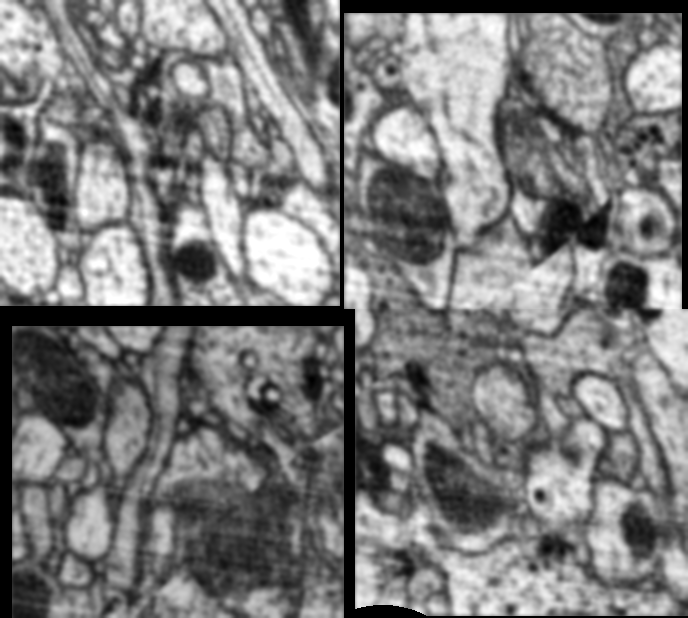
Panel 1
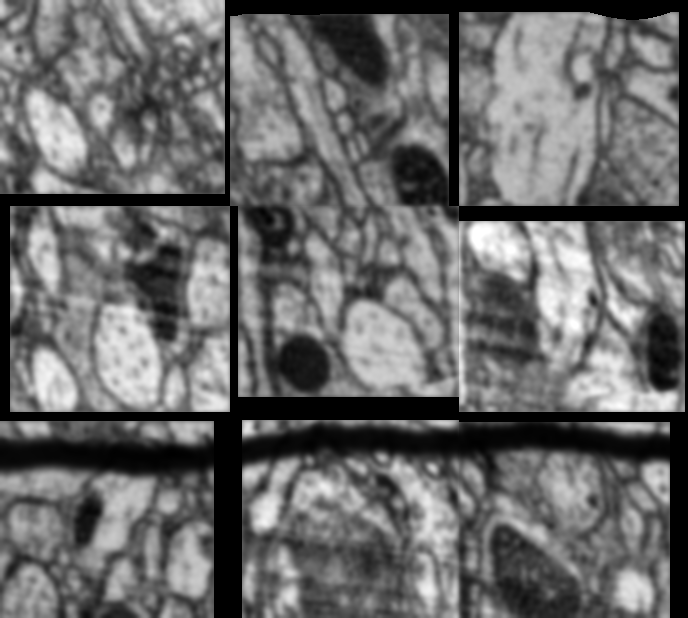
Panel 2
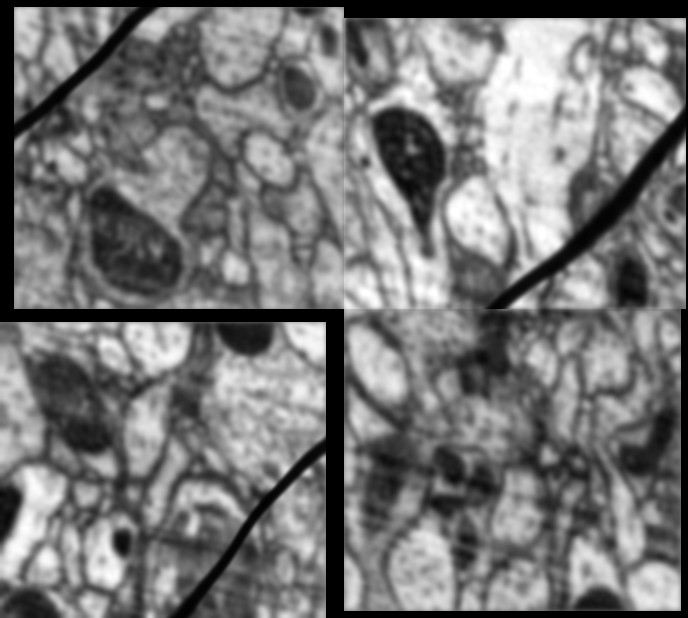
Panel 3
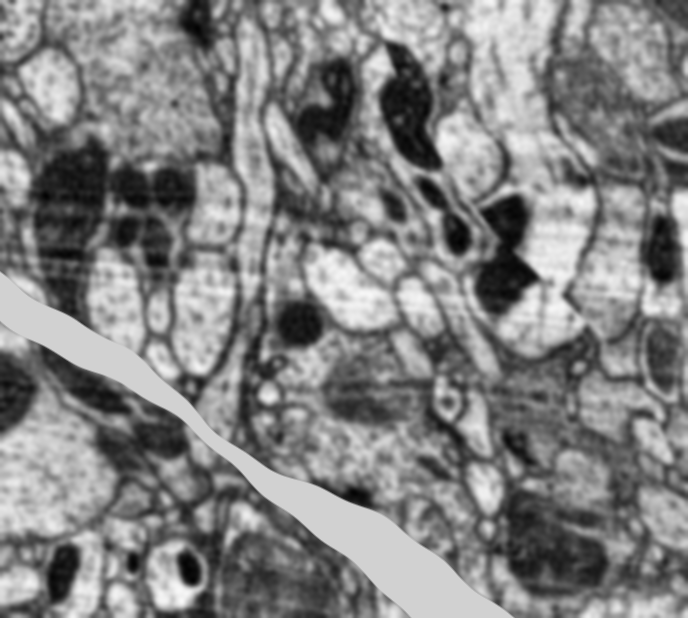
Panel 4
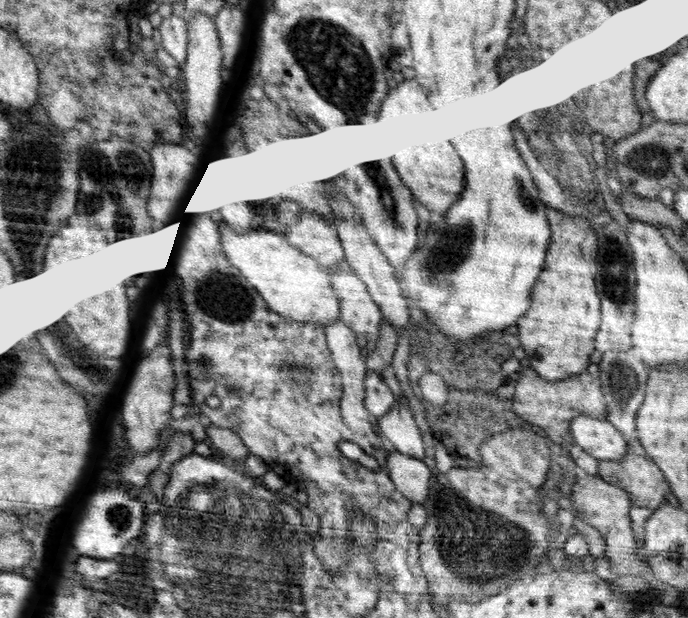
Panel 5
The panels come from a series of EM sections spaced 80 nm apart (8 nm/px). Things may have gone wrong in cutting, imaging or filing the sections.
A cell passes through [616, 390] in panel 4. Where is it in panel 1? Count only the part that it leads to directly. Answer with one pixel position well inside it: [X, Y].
[585, 344]

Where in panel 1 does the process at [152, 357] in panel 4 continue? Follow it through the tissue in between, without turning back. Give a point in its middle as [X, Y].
[93, 332]

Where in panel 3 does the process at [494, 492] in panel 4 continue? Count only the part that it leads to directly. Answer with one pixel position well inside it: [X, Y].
[74, 171]

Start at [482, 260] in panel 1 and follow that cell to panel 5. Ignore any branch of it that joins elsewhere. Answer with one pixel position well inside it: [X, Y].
[558, 337]

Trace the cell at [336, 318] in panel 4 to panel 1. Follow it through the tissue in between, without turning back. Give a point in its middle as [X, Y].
[281, 253]

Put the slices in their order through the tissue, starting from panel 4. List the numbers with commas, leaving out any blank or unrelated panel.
4, 5, 3, 2, 1

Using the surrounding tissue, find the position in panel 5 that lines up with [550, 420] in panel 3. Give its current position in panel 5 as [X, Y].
[189, 99]

